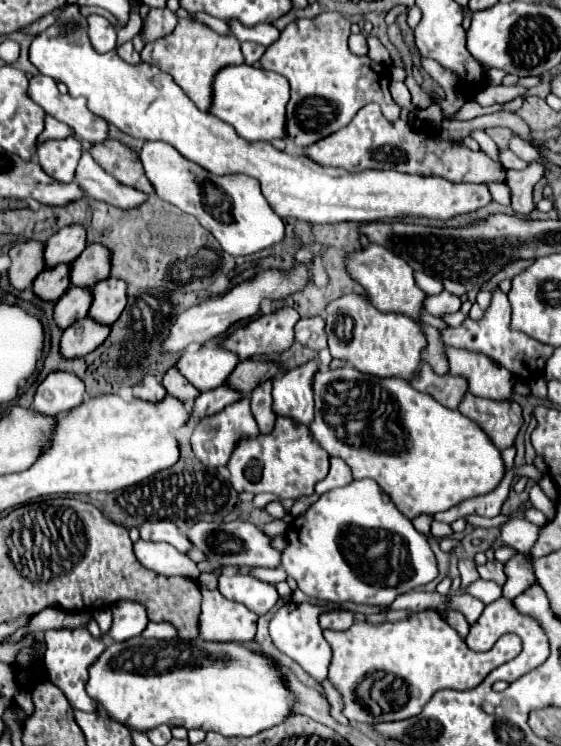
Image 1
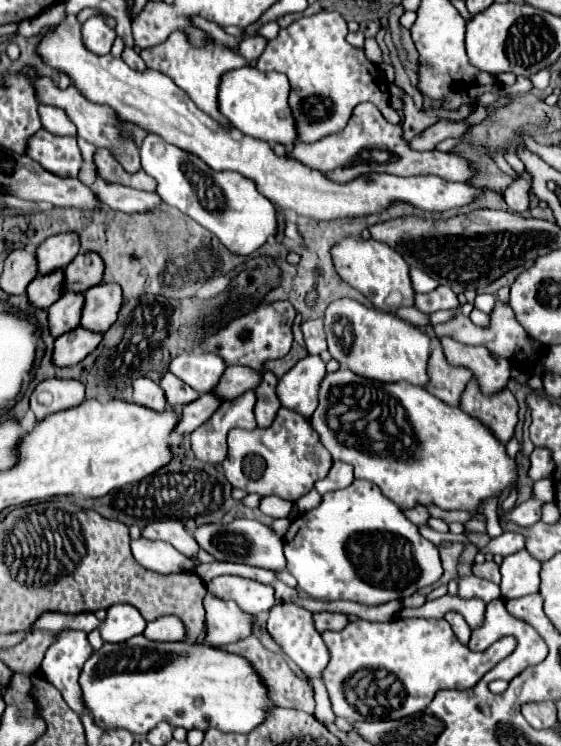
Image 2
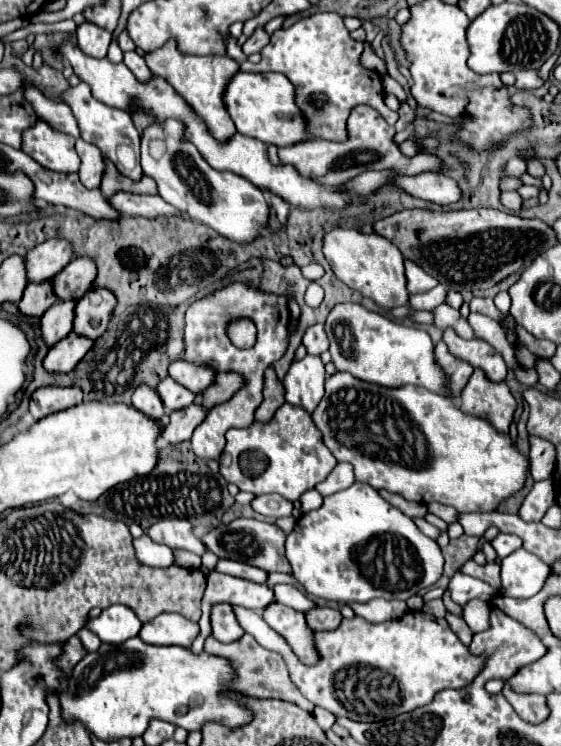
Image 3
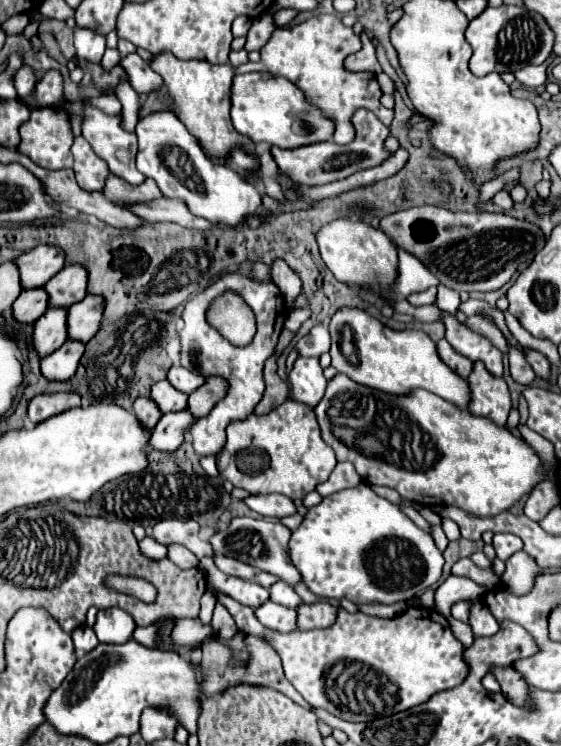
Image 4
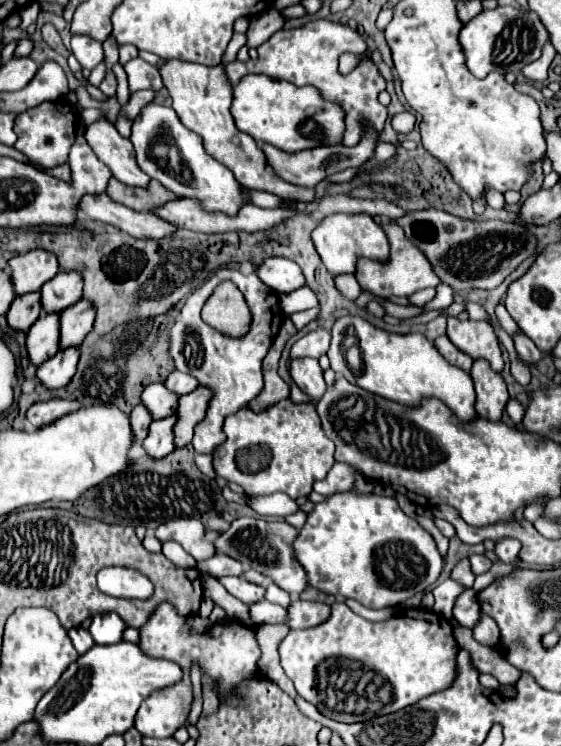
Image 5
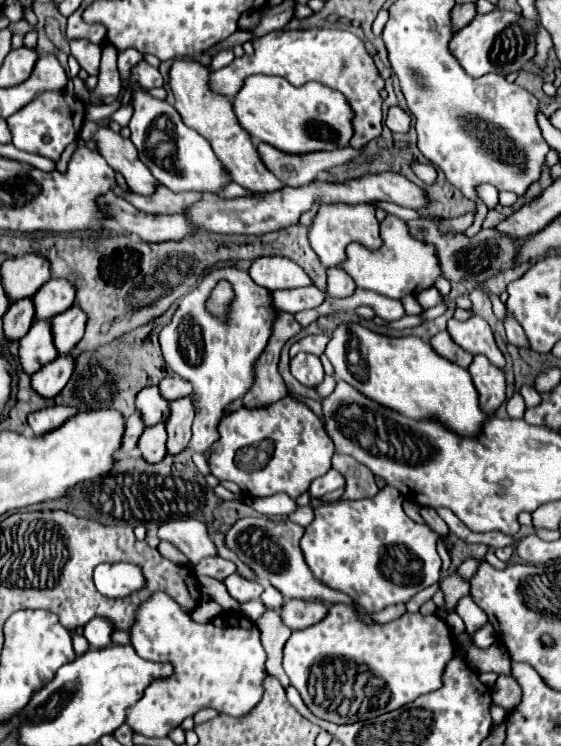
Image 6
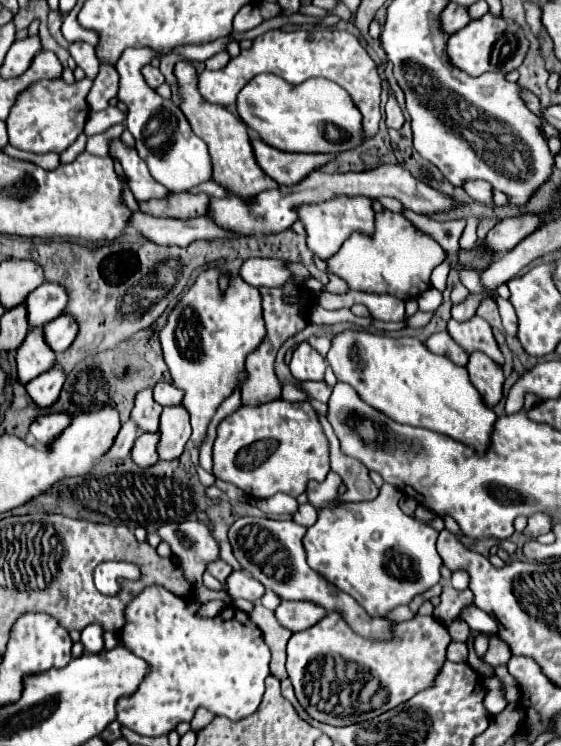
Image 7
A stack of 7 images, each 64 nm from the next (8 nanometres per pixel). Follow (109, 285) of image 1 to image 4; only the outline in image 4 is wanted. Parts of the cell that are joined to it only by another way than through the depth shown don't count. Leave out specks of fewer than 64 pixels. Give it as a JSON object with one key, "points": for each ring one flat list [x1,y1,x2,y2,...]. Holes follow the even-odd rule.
{"points":[[92,294,72,304,66,316,68,340,78,340,86,344,98,332,98,326,102,320,102,308,104,308,104,302,100,300,100,296,92,296]]}

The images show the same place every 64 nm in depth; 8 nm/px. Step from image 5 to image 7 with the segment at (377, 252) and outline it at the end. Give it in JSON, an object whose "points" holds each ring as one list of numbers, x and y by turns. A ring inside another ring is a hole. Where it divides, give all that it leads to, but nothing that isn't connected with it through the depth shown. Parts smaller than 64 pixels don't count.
{"points":[[334,196,330,200,324,202,316,202,316,204,302,204,296,208,298,220,304,224,306,234,308,234,308,246,310,250,320,256,322,260,326,260,328,256,336,254,340,244,356,230,372,234,374,228,374,210,370,208,370,198,364,196]]}

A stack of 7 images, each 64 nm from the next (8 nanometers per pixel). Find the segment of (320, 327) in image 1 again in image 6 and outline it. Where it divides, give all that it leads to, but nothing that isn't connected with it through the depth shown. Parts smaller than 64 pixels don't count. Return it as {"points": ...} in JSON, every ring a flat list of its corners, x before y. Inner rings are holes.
{"points":[[316,334,316,336,306,336,302,340,298,340,289,350,290,358,294,358,298,352,312,352,316,356,322,356,328,344,328,336,326,334]]}

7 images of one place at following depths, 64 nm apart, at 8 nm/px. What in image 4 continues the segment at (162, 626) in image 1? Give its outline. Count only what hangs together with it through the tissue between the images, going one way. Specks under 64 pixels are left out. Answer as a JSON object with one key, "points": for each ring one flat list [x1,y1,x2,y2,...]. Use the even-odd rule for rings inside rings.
{"points":[[184,618,184,620,174,622,172,640,176,644,194,644,194,642,202,642,210,636,214,636,210,624,202,624,200,618,194,618,194,620],[152,624,148,628,136,628,132,638,138,640,142,646,154,646,156,644,156,630,158,630,158,624]]}

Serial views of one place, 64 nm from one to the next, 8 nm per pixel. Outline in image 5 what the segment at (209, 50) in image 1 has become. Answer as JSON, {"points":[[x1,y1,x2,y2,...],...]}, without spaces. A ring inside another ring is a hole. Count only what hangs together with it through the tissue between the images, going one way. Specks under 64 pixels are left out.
{"points":[[168,60,160,64,160,74,164,86,172,96,172,108,176,110,182,124,202,136,210,156,228,166,244,188,264,190,264,192,290,192,292,186,280,180,270,168,266,168,266,158,262,150,256,146,254,138,236,128,234,118,230,114,232,88,224,76,222,66,210,68,204,64,192,64,184,60]]}

